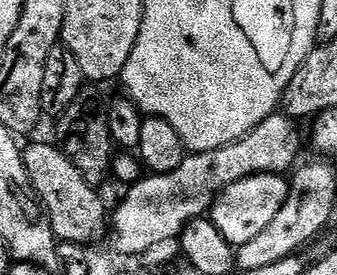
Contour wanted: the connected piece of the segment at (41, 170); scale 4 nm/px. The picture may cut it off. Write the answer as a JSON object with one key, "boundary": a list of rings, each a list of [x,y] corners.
{"boundary":[[[36,142],[33,146],[25,145],[22,153],[24,155],[24,163],[26,164],[26,172],[28,179],[32,181],[32,191],[36,193],[40,199],[40,205],[47,217],[48,223],[52,225],[54,236],[60,242],[77,242],[83,246],[93,244],[92,242],[105,241],[106,235],[110,230],[110,210],[104,207],[104,202],[100,199],[100,194],[93,183],[88,182],[82,176],[82,172],[78,172],[78,168],[65,156],[59,145],[48,142]]]}

